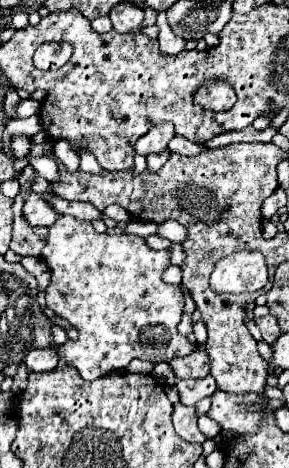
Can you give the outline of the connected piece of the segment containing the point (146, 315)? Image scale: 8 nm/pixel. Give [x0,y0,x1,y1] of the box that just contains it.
[40,216,192,380]

